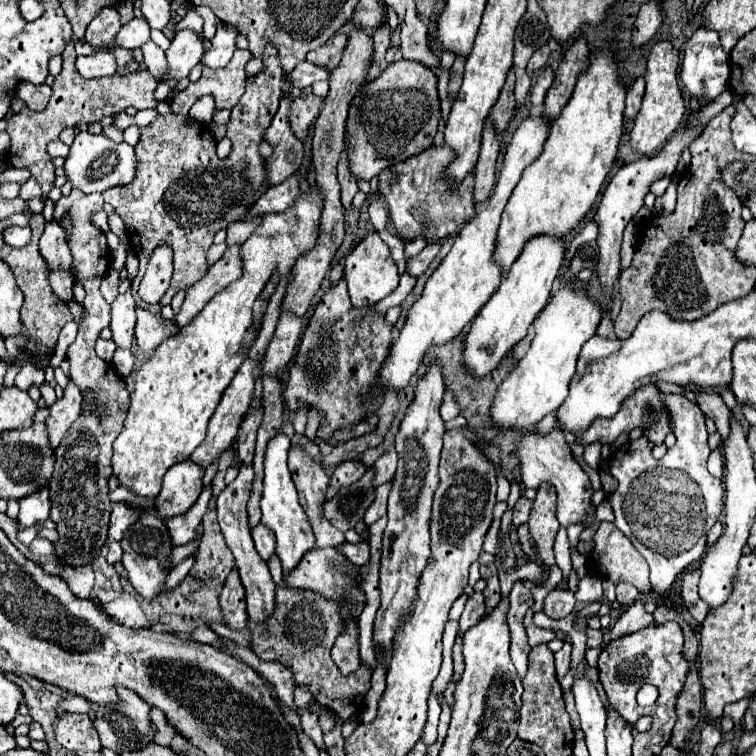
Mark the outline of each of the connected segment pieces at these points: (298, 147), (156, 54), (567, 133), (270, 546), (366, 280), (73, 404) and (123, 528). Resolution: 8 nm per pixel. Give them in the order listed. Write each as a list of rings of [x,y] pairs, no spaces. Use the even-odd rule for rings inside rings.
[[[286,95],[280,101],[280,109],[264,135],[266,141],[274,145],[274,157],[266,163],[266,167],[270,167],[270,185],[286,181],[294,171],[298,171],[304,157],[304,145],[290,127],[290,105],[292,99],[290,95]]]
[[[154,41],[144,43],[140,49],[142,49],[142,55],[144,55],[144,63],[146,63],[148,71],[152,73],[152,77],[154,77],[156,81],[166,81],[168,61],[166,61],[164,51],[162,51]]]
[[[608,51],[592,53],[588,71],[578,77],[568,105],[550,125],[540,159],[526,167],[504,209],[492,255],[492,261],[498,263],[504,273],[512,267],[530,239],[538,235],[562,239],[584,219],[616,159],[622,137],[624,97],[626,91],[618,79],[618,67],[612,55]]]
[[[258,525],[258,527],[254,527],[254,531],[252,531],[252,539],[254,539],[254,545],[256,545],[258,555],[260,555],[264,561],[268,561],[268,559],[274,555],[274,551],[276,551],[276,535],[274,535],[268,527]]]
[[[376,231],[368,233],[346,257],[344,279],[348,283],[348,293],[350,293],[350,301],[354,307],[372,307],[374,303],[378,303],[380,299],[384,299],[398,287],[400,275],[398,275],[396,263],[392,261],[388,245],[380,239]]]
[[[70,381],[64,389],[64,397],[56,399],[56,403],[50,407],[50,417],[46,421],[50,431],[50,443],[54,443],[54,447],[60,445],[64,433],[80,417],[80,413],[82,413],[82,393],[78,385]]]
[[[124,503],[114,505],[112,515],[110,515],[110,527],[108,527],[108,541],[106,543],[120,541],[136,519],[138,519],[138,513],[132,511],[130,507],[126,507]]]

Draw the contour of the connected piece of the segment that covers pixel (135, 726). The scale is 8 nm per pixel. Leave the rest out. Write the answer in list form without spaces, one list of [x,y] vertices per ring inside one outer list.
[[[118,687],[120,701],[112,705],[98,707],[96,711],[96,729],[100,733],[100,741],[104,749],[112,749],[116,753],[126,753],[126,751],[140,751],[146,745],[154,741],[154,725],[150,719],[150,705],[146,705],[134,691]]]

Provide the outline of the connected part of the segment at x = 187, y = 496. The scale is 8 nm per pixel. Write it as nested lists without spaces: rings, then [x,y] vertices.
[[[190,459],[176,463],[164,475],[162,491],[156,497],[156,511],[166,519],[188,511],[202,493],[202,477],[204,467],[198,463],[192,463]]]

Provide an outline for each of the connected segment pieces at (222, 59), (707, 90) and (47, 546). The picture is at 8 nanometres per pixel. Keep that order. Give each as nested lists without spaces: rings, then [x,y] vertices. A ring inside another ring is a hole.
[[[220,23],[218,31],[212,39],[212,49],[206,51],[206,55],[202,57],[202,63],[218,69],[218,67],[226,67],[232,59],[232,53],[236,51],[236,39],[238,39],[240,31],[238,27],[230,25],[230,23]]]
[[[704,27],[694,31],[684,49],[680,79],[692,101],[712,103],[726,91],[730,79],[730,65],[728,65],[728,53],[722,49],[720,35],[716,31],[706,31]]]
[[[36,537],[32,543],[30,543],[30,551],[36,553],[36,555],[48,555],[54,551],[54,543],[50,539],[42,539],[42,537]]]

